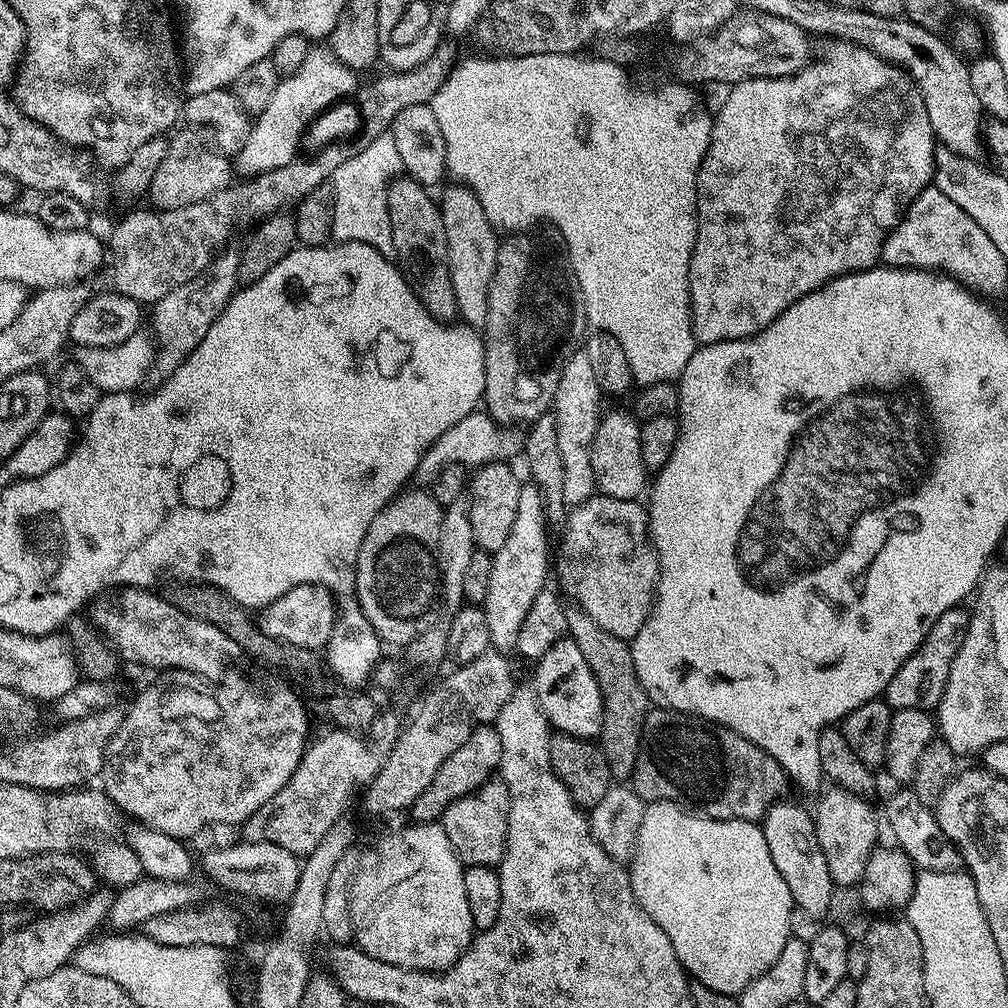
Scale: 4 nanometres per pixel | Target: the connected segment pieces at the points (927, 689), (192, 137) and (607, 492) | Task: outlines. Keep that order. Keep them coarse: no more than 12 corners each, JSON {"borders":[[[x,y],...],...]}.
{"borders":[[[957,606],[930,626],[882,697],[889,708],[939,705],[968,633]],[[198,133],[168,140],[147,191],[160,210],[233,183],[229,157]],[[605,411],[592,443],[599,495],[640,500],[650,473],[631,411]]]}

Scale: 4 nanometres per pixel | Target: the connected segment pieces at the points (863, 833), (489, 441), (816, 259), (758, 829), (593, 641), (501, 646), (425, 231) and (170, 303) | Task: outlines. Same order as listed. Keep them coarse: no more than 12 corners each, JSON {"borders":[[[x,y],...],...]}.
{"borders":[[[832,786],[814,807],[837,889],[859,885],[878,848],[865,797]],[[487,411],[454,422],[422,454],[415,483],[452,464],[475,470],[519,457],[525,437]],[[908,73],[744,80],[696,176],[701,345],[877,267],[936,175]],[[651,801],[628,877],[692,980],[739,997],[790,939],[750,820]],[[565,607],[604,699],[598,743],[627,781],[650,711],[629,641]],[[524,486],[483,602],[512,650],[550,576],[544,497]],[[388,185],[391,255],[428,314],[458,313],[439,203]],[[240,257],[151,305],[156,366],[170,373],[196,349],[241,283]]]}

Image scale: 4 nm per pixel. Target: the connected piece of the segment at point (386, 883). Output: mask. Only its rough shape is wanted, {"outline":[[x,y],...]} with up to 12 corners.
{"outline":[[443,823],[382,837],[352,877],[354,940],[441,973],[474,939]]}

